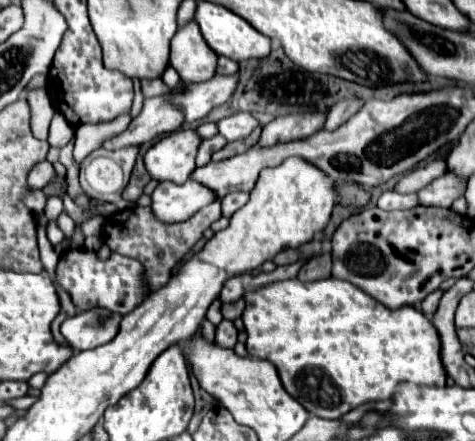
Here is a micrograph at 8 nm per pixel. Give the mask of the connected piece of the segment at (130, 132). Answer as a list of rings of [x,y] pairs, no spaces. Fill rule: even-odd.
[[[155,96],[145,100],[141,114],[129,124],[129,128],[109,140],[105,140],[107,150],[119,150],[131,144],[145,144],[161,134],[169,134],[181,128],[183,114],[167,100],[167,96]]]

